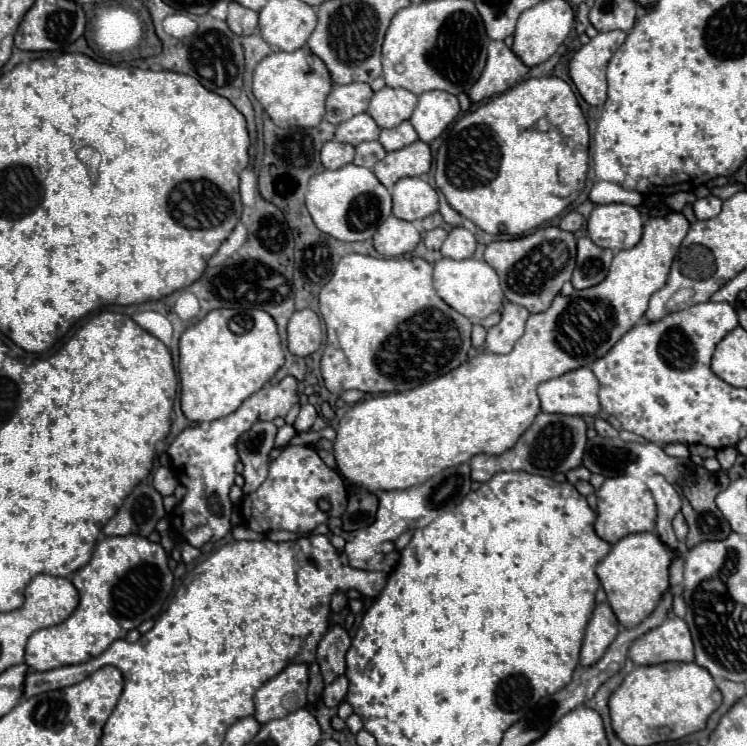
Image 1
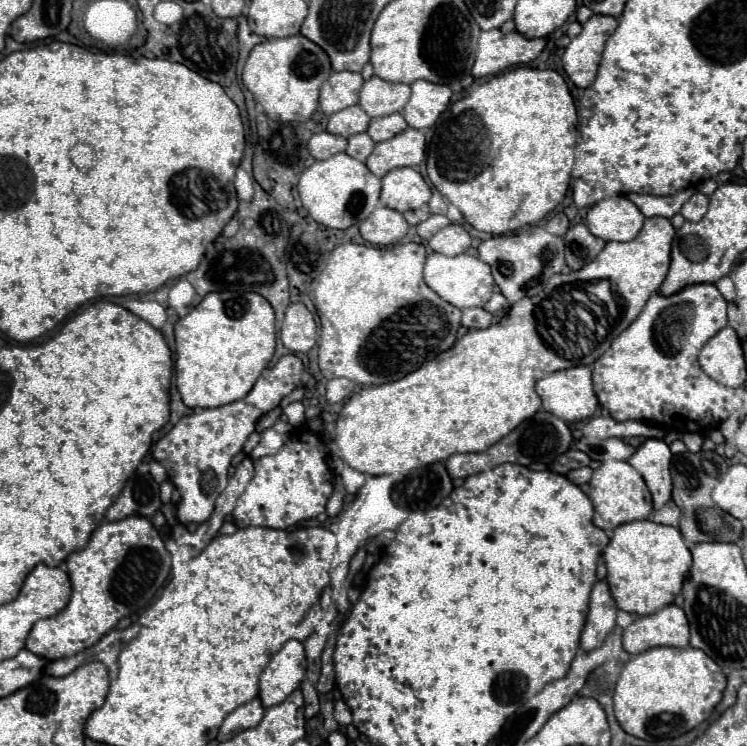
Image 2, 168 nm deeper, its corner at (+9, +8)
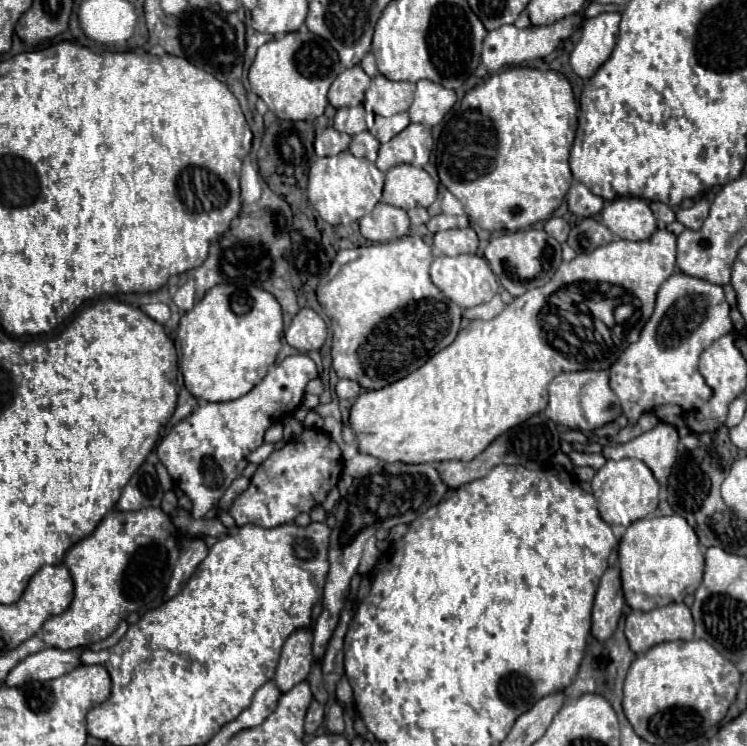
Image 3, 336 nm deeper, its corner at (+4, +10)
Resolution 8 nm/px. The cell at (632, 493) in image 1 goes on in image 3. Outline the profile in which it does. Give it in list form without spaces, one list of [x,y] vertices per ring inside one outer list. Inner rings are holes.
[[[620,459],[620,461],[606,461],[592,479],[592,493],[598,501],[600,517],[608,525],[622,525],[628,527],[630,523],[648,517],[658,507],[658,493],[660,485],[654,479],[652,471],[640,459]]]

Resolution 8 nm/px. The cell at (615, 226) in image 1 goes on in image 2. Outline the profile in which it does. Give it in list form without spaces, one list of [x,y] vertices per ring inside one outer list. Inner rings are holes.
[[[613,195],[589,207],[585,225],[605,241],[631,241],[643,225],[641,211],[623,195]]]

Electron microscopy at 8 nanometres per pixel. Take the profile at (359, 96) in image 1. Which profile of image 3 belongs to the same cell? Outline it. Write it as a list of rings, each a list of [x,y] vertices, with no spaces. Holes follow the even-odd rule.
[[[360,65],[344,69],[332,83],[328,91],[328,101],[340,109],[340,107],[354,107],[364,101],[364,91],[370,85],[370,77],[362,71]]]

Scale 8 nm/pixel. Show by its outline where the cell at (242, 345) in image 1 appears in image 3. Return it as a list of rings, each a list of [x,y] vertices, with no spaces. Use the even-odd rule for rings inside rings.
[[[214,285],[180,319],[174,340],[178,366],[186,389],[204,401],[234,401],[246,395],[276,361],[282,347],[282,309],[276,297],[260,287],[238,289],[234,285]]]

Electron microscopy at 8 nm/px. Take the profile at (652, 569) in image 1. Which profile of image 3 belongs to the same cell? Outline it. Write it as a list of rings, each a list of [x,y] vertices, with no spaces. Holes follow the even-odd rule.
[[[644,517],[626,529],[620,541],[618,565],[626,603],[636,611],[650,611],[682,601],[684,595],[692,595],[698,589],[704,573],[704,549],[684,517]]]

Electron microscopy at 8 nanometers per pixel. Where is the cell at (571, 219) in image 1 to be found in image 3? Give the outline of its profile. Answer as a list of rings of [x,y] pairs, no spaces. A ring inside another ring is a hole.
[[[550,217],[544,225],[544,231],[554,237],[556,241],[564,243],[568,239],[568,233],[570,233],[570,225],[564,221],[564,219],[558,219],[558,217]]]

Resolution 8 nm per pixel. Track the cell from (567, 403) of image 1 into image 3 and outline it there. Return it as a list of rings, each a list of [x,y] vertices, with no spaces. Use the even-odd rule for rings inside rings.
[[[574,371],[554,377],[550,383],[550,403],[544,413],[558,425],[586,433],[616,421],[622,415],[622,407],[608,385],[608,371]]]

